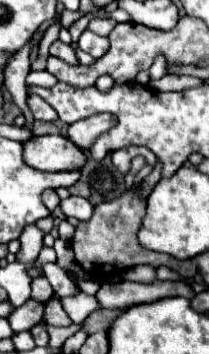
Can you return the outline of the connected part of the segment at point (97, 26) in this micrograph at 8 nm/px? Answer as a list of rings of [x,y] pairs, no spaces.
[[[94,17],[90,21],[90,31],[94,31],[96,35],[110,35],[110,31],[114,29],[116,21],[114,19],[100,19],[100,17]]]

